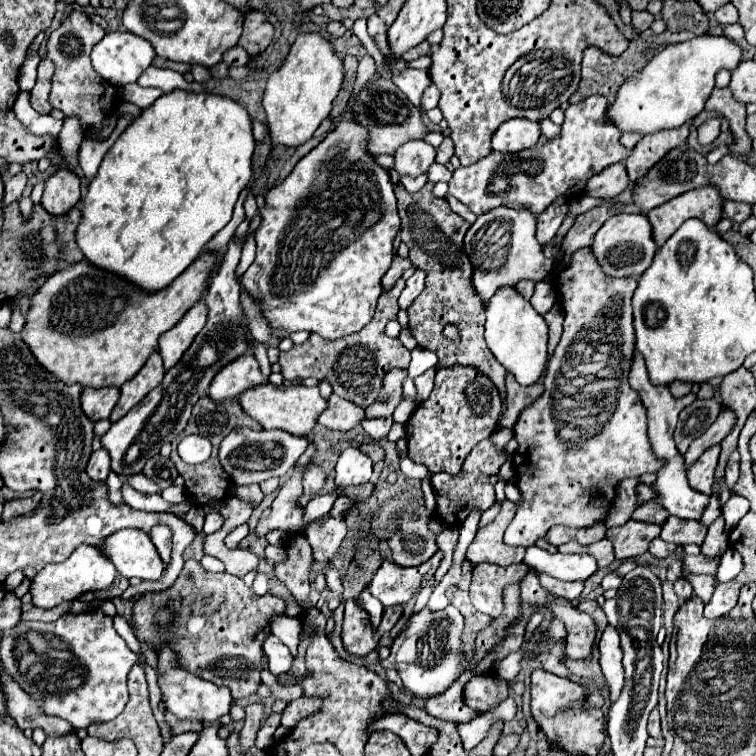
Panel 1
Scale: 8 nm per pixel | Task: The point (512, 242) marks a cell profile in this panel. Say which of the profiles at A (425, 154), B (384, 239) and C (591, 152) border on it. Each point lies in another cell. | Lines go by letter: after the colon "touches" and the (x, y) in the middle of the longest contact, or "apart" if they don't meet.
A: apart
B: apart
C: touches (510, 207)

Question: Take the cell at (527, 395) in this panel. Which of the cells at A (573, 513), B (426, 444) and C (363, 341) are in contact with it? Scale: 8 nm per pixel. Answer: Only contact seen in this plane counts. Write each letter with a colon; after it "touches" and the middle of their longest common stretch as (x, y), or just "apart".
A: touches (531, 403)
B: touches (500, 416)
C: apart

